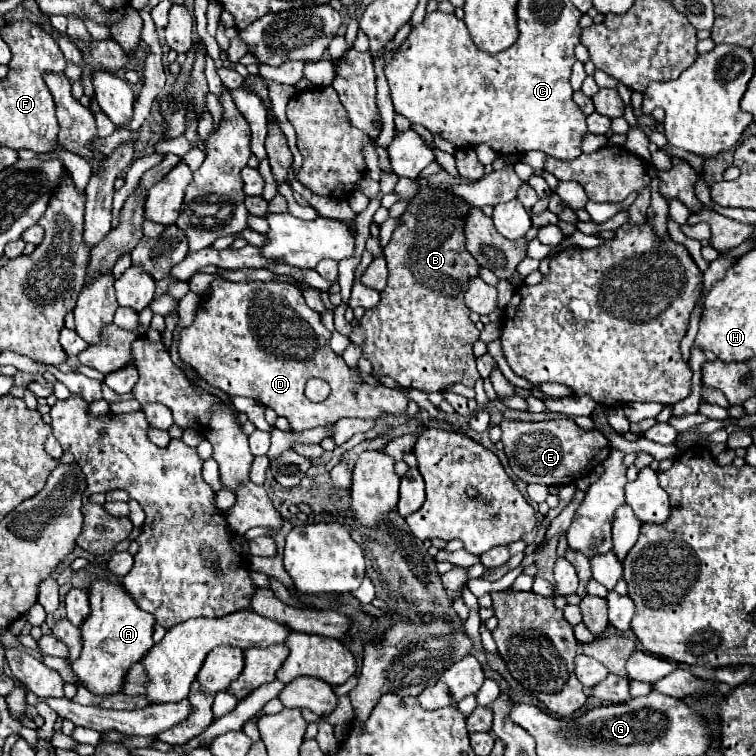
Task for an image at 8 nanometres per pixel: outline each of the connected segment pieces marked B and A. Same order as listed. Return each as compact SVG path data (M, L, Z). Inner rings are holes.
M426 188L414 198L406 214L402 216L402 226L398 226L384 248L388 262L388 284L380 292L380 304L366 310L360 324L354 326L350 340L362 350L362 358L372 362L372 376L388 376L402 388L416 388L422 392L440 392L448 384L466 384L474 388L480 380L476 370L476 356L472 354L472 344L478 340L478 328L468 318L468 308L464 304L464 292L468 280L478 274L478 262L470 258L464 246L464 220L470 206L460 198L446 194L444 188Z
M94 578L90 584L90 614L84 618L82 630L82 654L72 664L74 674L84 682L94 694L116 694L122 688L122 680L128 668L154 646L152 630L154 616L144 612L122 584L112 584L104 578Z

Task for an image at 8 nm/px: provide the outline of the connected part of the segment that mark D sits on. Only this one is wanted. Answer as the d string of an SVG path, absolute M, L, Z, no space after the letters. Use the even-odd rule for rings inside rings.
M214 280L210 284L210 296L204 298L196 310L194 322L188 328L180 328L178 338L178 354L190 364L210 386L220 388L228 396L246 396L268 408L272 408L278 416L288 418L294 432L302 432L306 428L326 426L340 418L378 418L382 412L386 414L404 414L408 408L408 394L398 388L388 386L368 386L354 384L350 378L350 370L346 362L336 356L330 346L330 332L322 326L320 314L310 310L302 290L288 282L228 282ZM308 378L326 380L332 388L330 396L324 402L310 402L304 394L304 386Z

